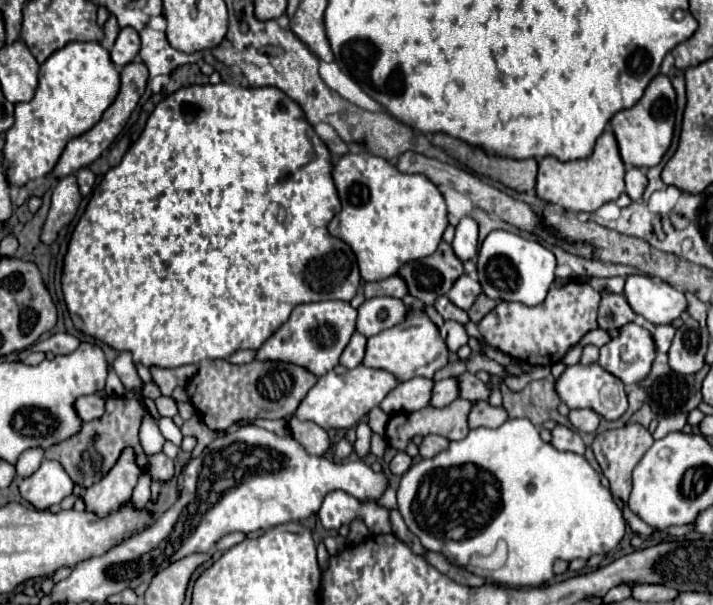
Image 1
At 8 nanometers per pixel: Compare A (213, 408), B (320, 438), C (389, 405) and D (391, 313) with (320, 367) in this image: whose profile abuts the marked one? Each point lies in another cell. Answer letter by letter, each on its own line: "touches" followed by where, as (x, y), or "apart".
A: touches (289, 362)
B: apart
C: apart
D: touches (356, 320)

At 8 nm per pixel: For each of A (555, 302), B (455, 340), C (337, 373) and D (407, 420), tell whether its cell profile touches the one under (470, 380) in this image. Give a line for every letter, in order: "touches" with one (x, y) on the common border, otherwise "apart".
A: apart
B: apart
C: apart
D: touches (466, 399)

